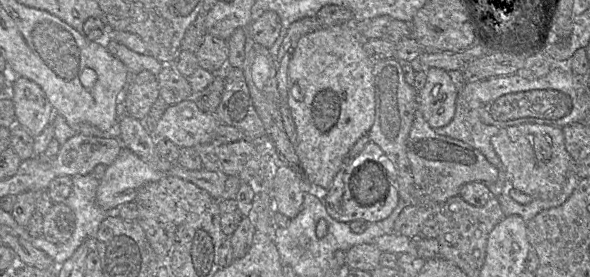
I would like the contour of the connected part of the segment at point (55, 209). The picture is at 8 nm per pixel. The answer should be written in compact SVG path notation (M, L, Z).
M55 203L43 217L43 237L51 243L63 244L75 229L75 215L66 203Z

